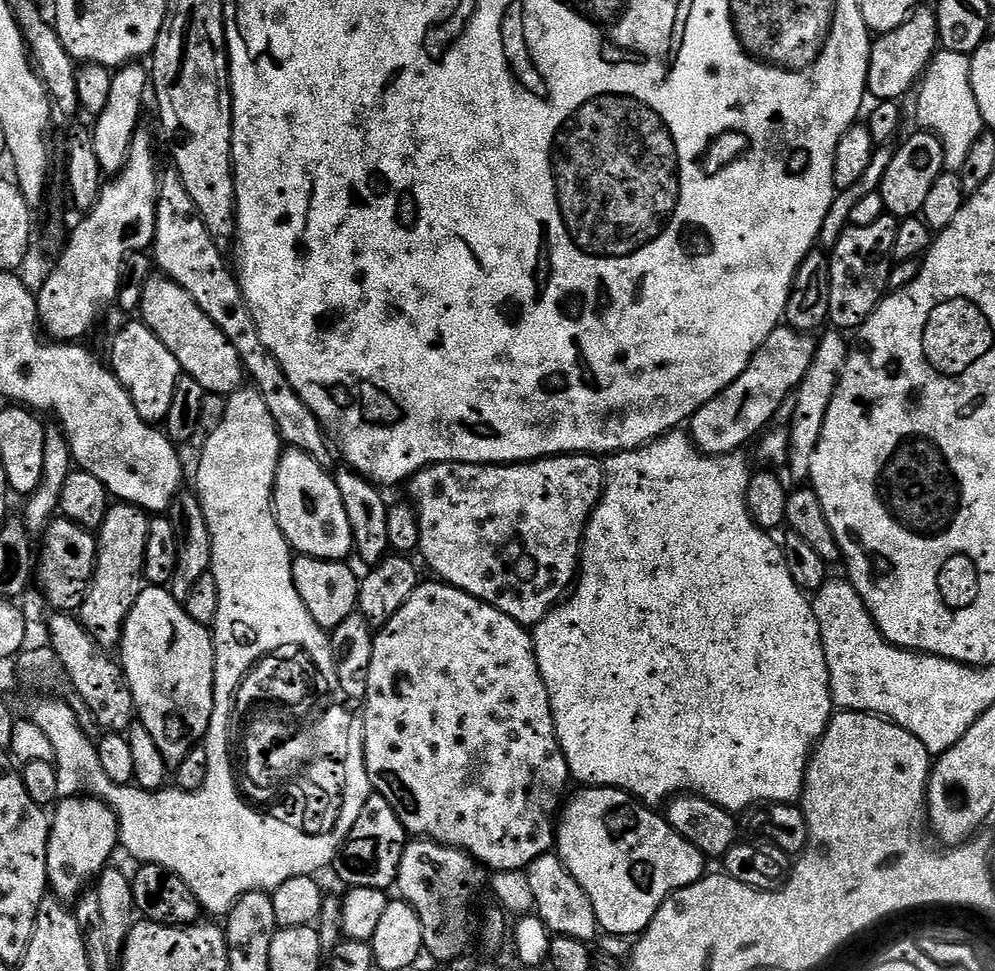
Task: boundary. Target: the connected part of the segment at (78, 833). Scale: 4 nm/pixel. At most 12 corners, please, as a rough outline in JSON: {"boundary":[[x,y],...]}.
{"boundary":[[65,797],[47,842],[57,899],[79,897],[119,847],[112,808]]}

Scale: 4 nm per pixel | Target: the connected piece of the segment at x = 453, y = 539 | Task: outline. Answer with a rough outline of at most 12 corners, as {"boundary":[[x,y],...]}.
{"boundary":[[592,454],[410,481],[439,579],[535,626],[604,492]]}

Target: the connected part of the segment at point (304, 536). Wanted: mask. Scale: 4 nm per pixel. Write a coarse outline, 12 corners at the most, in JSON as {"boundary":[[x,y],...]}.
{"boundary":[[281,451],[272,507],[293,553],[353,555],[336,477]]}

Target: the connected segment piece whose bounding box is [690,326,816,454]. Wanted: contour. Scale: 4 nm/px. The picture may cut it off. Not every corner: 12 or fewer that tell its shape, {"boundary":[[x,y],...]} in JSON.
{"boundary":[[775,328],[744,373],[692,415],[692,443],[732,454],[773,423],[815,353]]}

